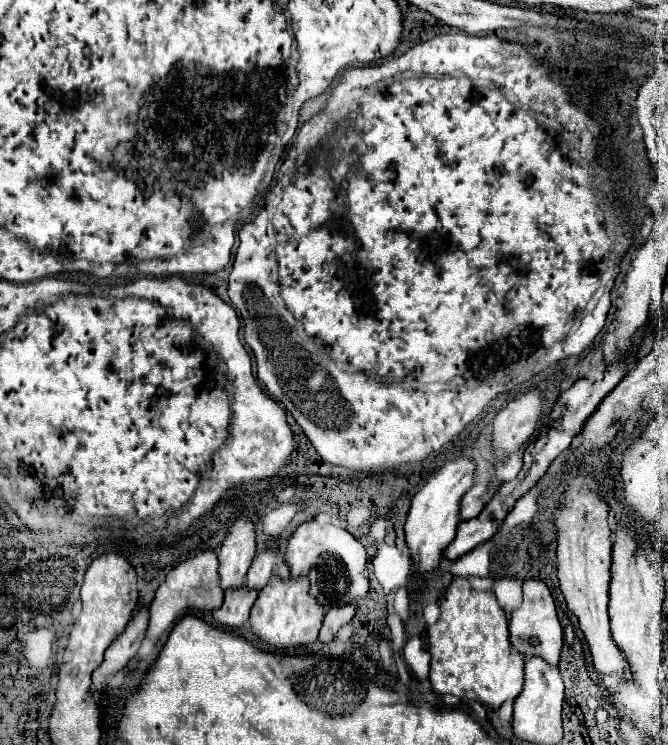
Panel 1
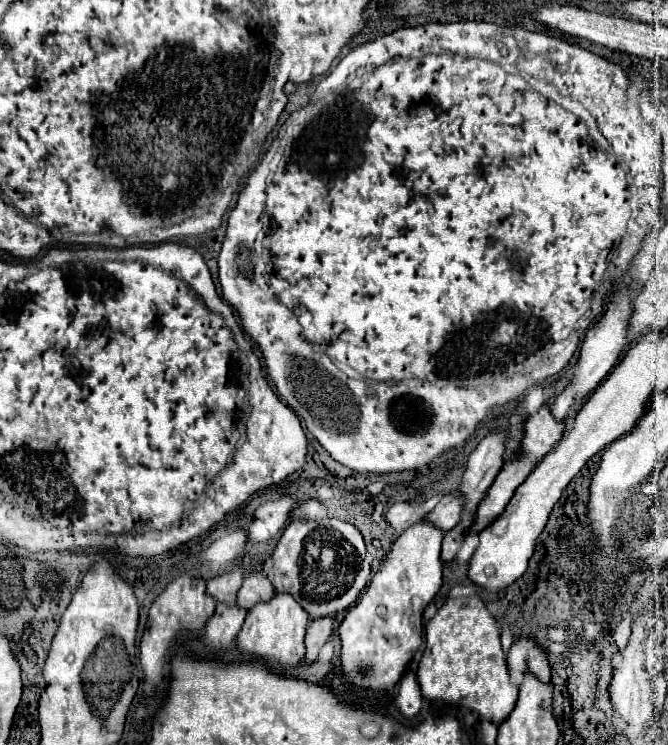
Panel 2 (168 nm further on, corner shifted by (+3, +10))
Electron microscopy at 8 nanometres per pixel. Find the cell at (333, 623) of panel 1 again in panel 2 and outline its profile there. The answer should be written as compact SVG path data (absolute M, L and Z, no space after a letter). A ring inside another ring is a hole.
M334 614L310 622L306 630L306 660L308 662L314 662L318 658L320 648L332 636L332 624L334 624Z

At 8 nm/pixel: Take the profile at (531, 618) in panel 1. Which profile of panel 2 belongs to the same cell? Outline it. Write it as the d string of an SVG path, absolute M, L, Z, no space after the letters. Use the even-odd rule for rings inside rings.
M522 634L514 640L514 644L508 650L506 660L508 660L508 670L512 674L532 672L542 682L550 680L550 662L548 662L546 650L526 634Z

